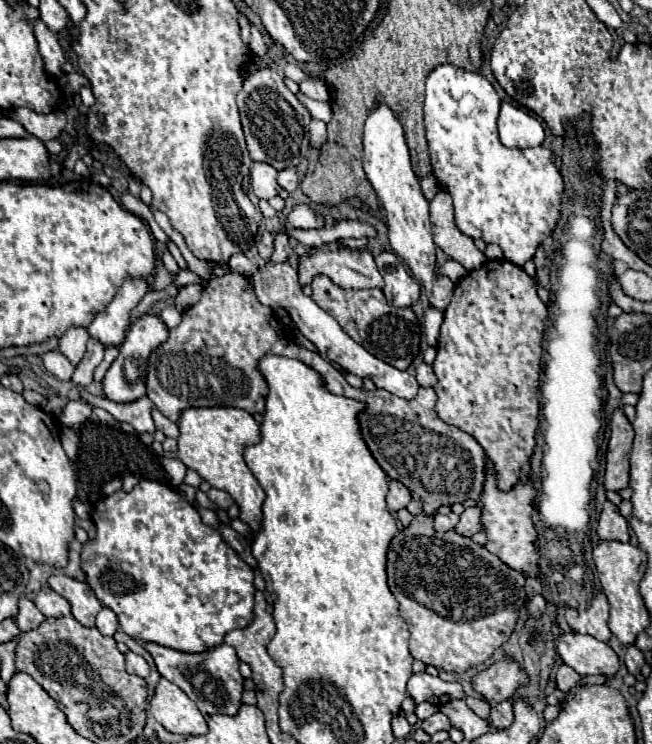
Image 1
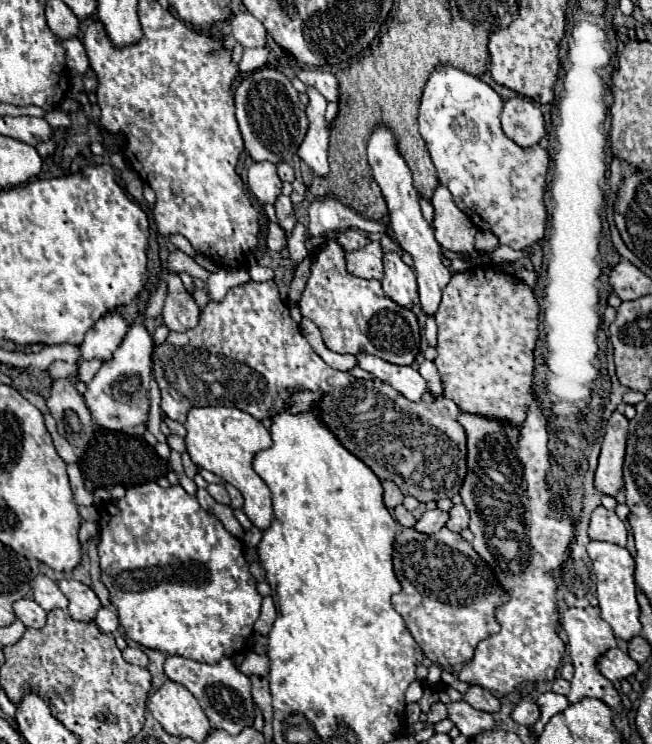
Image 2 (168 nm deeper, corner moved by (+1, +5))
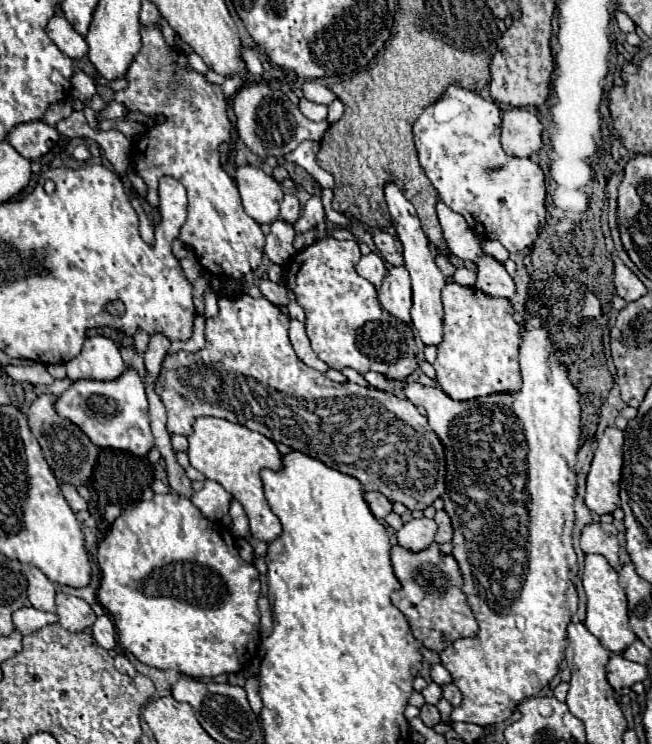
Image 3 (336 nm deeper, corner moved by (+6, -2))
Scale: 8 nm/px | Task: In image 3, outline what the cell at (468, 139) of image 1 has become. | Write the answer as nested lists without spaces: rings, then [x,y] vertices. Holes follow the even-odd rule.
[[[452,84],[416,120],[414,142],[440,200],[462,214],[480,238],[498,240],[508,252],[524,250],[534,242],[546,214],[544,174],[530,158],[508,156],[502,150],[496,102]]]

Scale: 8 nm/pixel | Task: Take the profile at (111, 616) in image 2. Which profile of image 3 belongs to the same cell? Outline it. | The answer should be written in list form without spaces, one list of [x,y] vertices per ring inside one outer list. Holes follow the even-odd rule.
[[[102,614],[102,616],[94,622],[94,626],[92,626],[92,636],[94,636],[94,640],[96,640],[102,648],[106,648],[106,650],[116,648],[116,628],[114,628],[112,620],[110,620],[106,614]]]

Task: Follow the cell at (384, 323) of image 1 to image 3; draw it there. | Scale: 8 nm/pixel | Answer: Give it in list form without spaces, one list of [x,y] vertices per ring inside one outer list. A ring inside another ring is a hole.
[[[324,238],[314,242],[312,246],[306,246],[304,250],[300,250],[286,266],[284,266],[284,284],[286,288],[290,288],[298,300],[298,304],[304,308],[306,312],[306,334],[312,342],[312,350],[316,352],[316,356],[326,362],[330,368],[334,370],[342,370],[342,368],[354,368],[356,372],[364,374],[368,370],[380,372],[390,380],[398,380],[404,382],[416,368],[418,368],[418,360],[416,360],[416,344],[414,344],[414,334],[412,328],[404,322],[400,322],[398,318],[390,316],[378,302],[376,296],[376,288],[360,278],[356,274],[356,262],[360,260],[360,248],[358,242],[354,240],[336,240],[336,238]]]

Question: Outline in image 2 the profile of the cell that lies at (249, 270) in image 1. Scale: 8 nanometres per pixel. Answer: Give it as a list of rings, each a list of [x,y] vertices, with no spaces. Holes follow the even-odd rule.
[[[257,263],[249,265],[247,273],[251,275],[253,281],[269,281],[269,279],[273,279],[273,271],[271,271],[271,269],[265,269],[265,267],[257,265]]]

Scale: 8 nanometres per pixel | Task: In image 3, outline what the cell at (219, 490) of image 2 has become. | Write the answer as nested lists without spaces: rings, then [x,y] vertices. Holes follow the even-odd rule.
[[[206,480],[204,488],[194,492],[190,500],[208,520],[222,520],[228,514],[232,496],[218,482]]]

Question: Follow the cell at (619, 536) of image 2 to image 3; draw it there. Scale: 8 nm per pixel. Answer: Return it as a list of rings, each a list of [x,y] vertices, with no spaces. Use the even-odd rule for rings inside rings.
[[[590,524],[582,530],[580,548],[584,554],[600,554],[612,568],[619,568],[618,530],[612,524]]]

